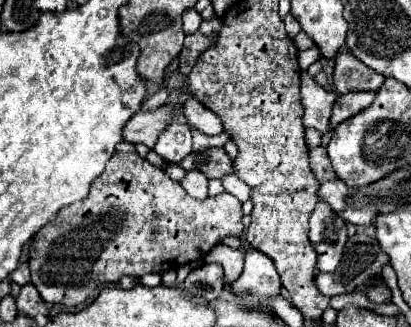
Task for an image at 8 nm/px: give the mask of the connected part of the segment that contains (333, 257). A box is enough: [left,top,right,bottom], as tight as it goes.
[309,203,347,273]

